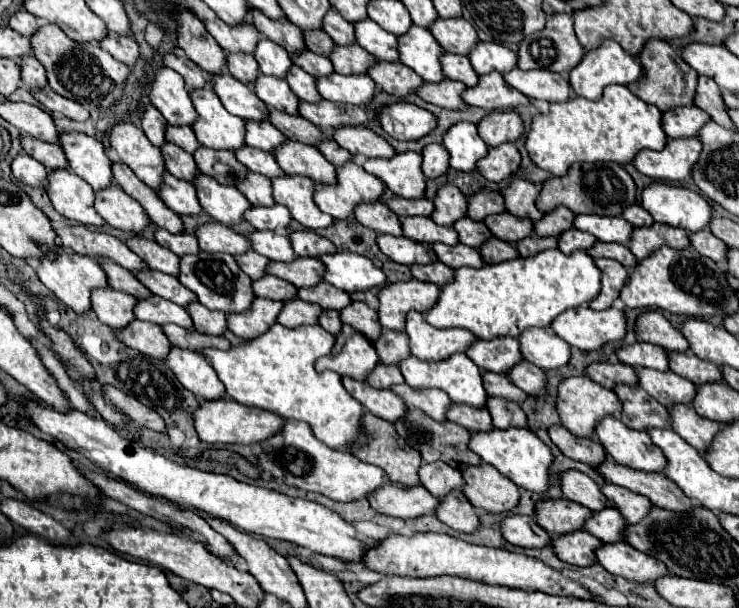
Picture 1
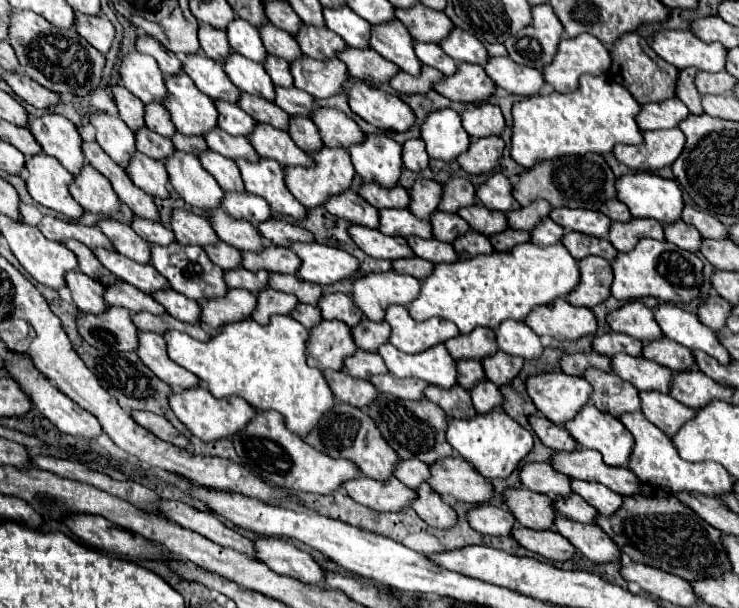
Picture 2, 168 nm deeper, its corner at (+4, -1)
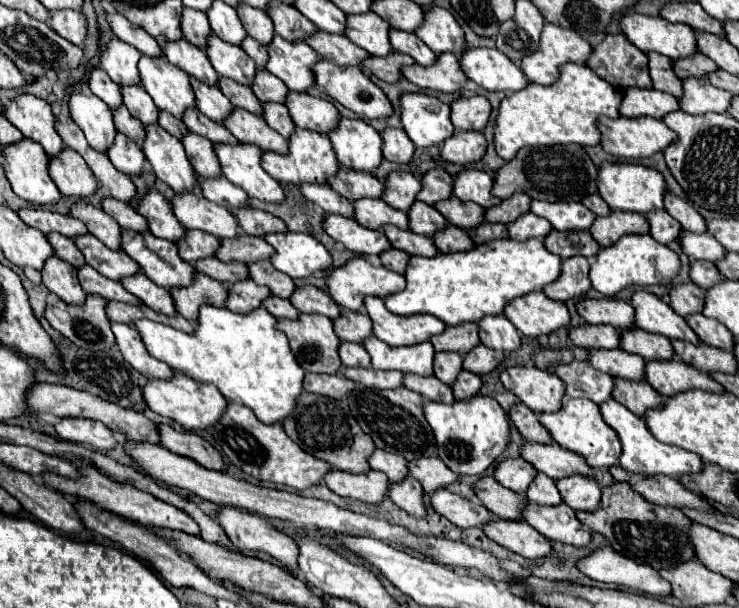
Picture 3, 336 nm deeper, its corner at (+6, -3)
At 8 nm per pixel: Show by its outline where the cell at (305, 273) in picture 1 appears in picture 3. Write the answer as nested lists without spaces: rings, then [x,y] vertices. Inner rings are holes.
[[[244,234],[234,240],[222,240],[220,250],[216,252],[216,258],[222,262],[252,264],[258,260],[270,260],[272,254],[274,254],[274,250],[268,242],[264,242],[264,238]]]

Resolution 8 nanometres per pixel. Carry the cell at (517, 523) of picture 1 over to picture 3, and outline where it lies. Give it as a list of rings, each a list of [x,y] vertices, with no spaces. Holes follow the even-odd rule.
[[[436,490],[432,496],[432,506],[438,514],[446,516],[458,528],[478,528],[494,520],[492,512],[478,500],[460,498],[448,490]]]

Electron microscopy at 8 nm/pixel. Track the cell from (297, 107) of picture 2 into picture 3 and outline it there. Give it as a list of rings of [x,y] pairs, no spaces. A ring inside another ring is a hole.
[[[256,72],[256,82],[252,86],[252,92],[258,96],[260,102],[286,102],[288,96],[288,88],[284,86],[284,82],[280,82],[280,78],[276,78],[274,74],[264,72]]]

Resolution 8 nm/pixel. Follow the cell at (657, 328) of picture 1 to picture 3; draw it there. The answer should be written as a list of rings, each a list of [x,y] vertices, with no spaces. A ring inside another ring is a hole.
[[[602,298],[602,300],[580,300],[576,304],[580,316],[588,324],[610,324],[618,330],[634,328],[634,306],[630,302],[618,298]]]

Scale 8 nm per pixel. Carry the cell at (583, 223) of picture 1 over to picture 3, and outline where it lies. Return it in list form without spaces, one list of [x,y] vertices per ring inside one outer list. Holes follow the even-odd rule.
[[[532,200],[532,212],[546,218],[554,230],[588,230],[596,220],[580,202],[540,202]]]

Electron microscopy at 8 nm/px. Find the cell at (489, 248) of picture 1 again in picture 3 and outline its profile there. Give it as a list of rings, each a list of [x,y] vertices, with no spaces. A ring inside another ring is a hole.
[[[448,224],[446,230],[438,232],[434,236],[434,244],[438,246],[440,252],[444,254],[452,254],[452,252],[466,252],[466,250],[472,250],[476,244],[468,238],[468,232],[458,228],[458,226],[452,226]]]

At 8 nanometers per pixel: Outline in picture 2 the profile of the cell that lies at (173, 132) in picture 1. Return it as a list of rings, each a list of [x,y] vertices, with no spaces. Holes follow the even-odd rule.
[[[160,102],[146,104],[146,128],[166,138],[172,138],[172,134],[176,132],[166,108]]]

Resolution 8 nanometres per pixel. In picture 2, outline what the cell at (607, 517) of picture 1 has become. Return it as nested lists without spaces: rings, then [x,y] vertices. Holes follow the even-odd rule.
[[[568,494],[554,498],[554,510],[562,516],[568,516],[570,520],[576,522],[584,522],[584,524],[592,524],[594,516],[598,516],[598,512],[594,512],[594,508],[590,508],[590,504],[586,504],[578,494]]]

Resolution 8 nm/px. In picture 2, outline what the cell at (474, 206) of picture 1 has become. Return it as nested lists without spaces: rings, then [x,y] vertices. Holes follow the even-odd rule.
[[[450,178],[442,186],[442,200],[438,204],[438,210],[456,212],[462,206],[472,206],[478,200],[474,200],[476,188],[470,184],[468,178]]]

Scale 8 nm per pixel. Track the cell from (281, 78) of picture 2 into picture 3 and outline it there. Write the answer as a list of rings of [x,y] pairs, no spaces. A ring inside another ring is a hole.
[[[248,36],[248,40],[242,44],[242,48],[252,56],[252,60],[256,62],[256,68],[258,70],[266,70],[266,64],[268,64],[268,52],[262,44],[258,44],[254,38]]]

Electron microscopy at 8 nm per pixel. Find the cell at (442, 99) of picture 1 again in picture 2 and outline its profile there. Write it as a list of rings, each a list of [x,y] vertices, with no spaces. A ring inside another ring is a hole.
[[[422,64],[422,70],[418,76],[412,76],[408,72],[398,72],[390,78],[390,86],[396,90],[396,92],[402,92],[402,94],[422,94],[422,92],[428,92],[432,90],[432,84],[442,80],[444,76],[436,70],[436,68],[430,68],[426,64]]]

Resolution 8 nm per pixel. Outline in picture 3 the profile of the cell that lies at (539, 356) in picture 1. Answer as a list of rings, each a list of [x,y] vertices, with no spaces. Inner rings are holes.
[[[506,316],[482,318],[478,322],[478,328],[480,328],[480,340],[486,348],[514,352],[514,350],[520,350],[520,346],[522,346],[520,332]]]

